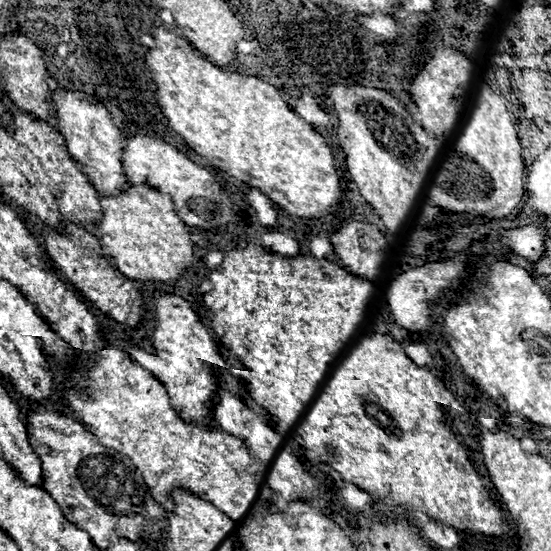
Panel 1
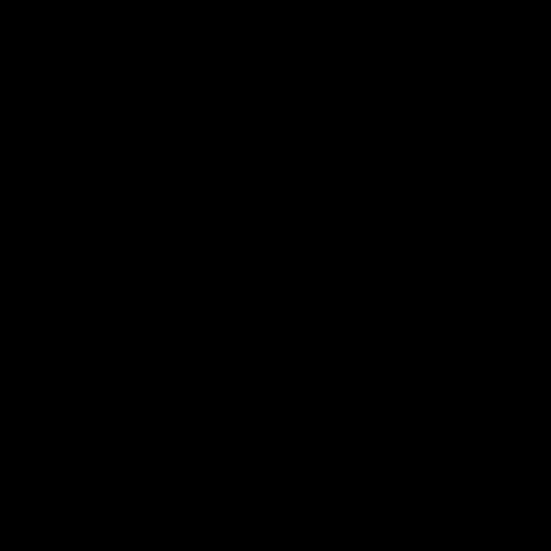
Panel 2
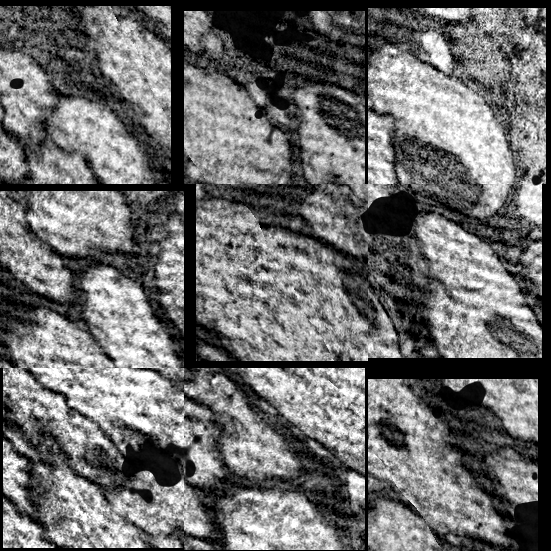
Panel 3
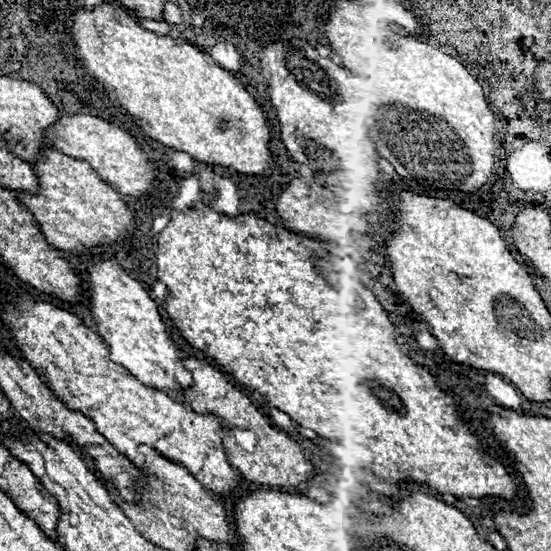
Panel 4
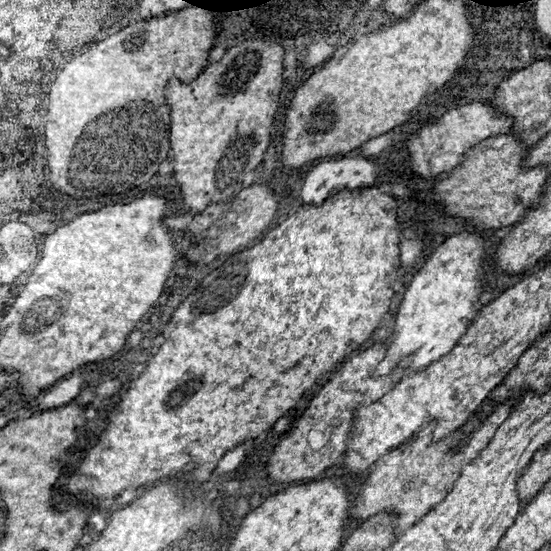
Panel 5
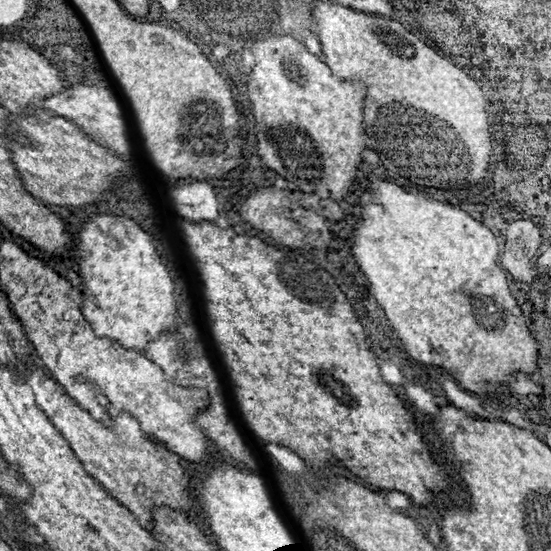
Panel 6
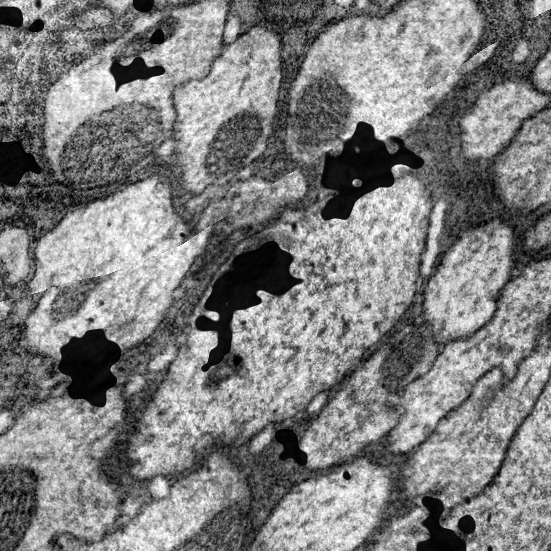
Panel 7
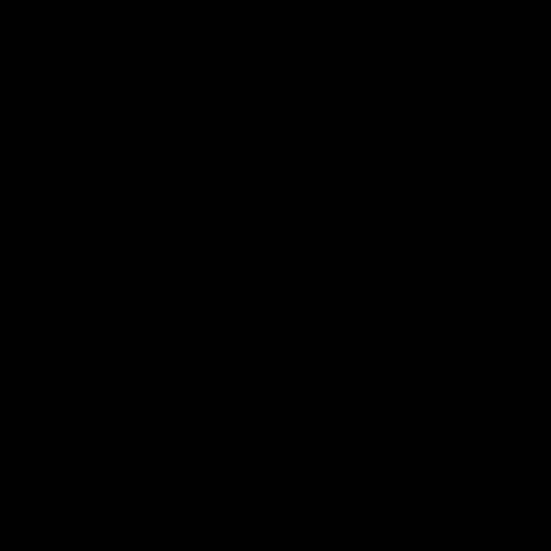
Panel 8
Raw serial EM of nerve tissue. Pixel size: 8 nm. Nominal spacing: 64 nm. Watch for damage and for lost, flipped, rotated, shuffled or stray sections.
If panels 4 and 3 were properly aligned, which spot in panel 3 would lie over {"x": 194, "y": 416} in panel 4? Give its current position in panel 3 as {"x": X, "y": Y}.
{"x": 177, "y": 391}

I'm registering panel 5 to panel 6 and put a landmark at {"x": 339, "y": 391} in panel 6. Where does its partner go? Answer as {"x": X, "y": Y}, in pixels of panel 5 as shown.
{"x": 191, "y": 387}

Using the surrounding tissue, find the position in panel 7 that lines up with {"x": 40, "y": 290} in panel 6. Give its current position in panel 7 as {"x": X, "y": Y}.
{"x": 531, "y": 293}

